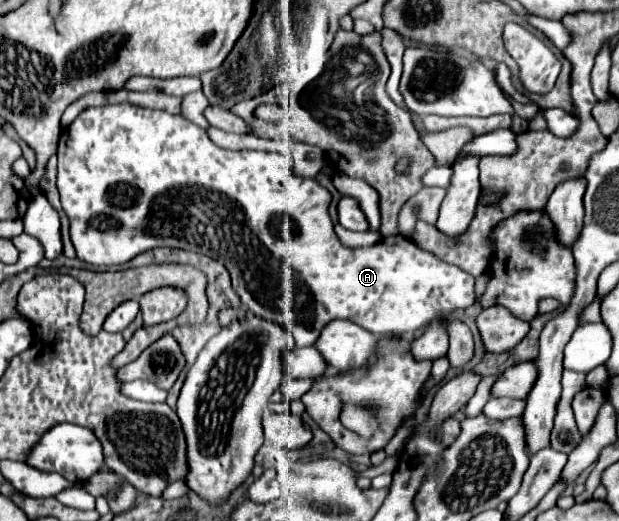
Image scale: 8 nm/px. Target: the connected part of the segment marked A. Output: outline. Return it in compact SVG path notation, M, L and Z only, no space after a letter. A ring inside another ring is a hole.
M130 103L84 109L84 113L80 113L80 117L76 117L76 121L72 121L72 125L68 125L68 129L64 129L60 135L58 191L60 191L62 209L70 217L70 237L76 247L78 259L92 263L92 265L122 265L122 263L134 259L138 253L144 253L144 251L156 249L156 247L176 247L176 249L186 249L186 251L194 251L194 253L204 253L208 257L218 257L224 263L224 267L230 271L232 289L238 293L242 305L246 305L254 315L258 315L262 319L284 325L292 333L296 347L314 345L320 331L334 319L348 319L356 325L362 325L376 337L396 337L398 339L406 333L414 333L416 329L420 329L432 321L444 319L448 313L452 313L456 309L466 309L476 301L472 275L468 275L462 269L458 269L456 265L448 265L448 263L440 261L436 255L416 247L404 235L386 237L372 247L358 247L358 249L344 247L334 233L334 225L332 225L332 219L328 213L332 193L326 187L322 187L316 179L298 177L294 173L294 163L292 163L290 155L268 153L268 151L222 149L212 143L212 139L208 137L208 133L202 127L194 125L192 121L188 121L180 115L172 115L166 111L144 109L144 107L136 107Z

